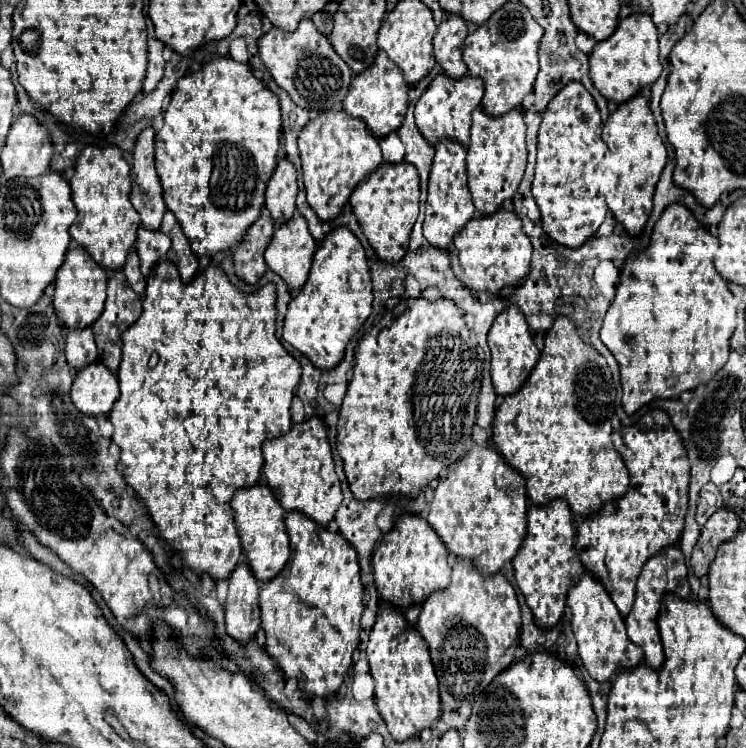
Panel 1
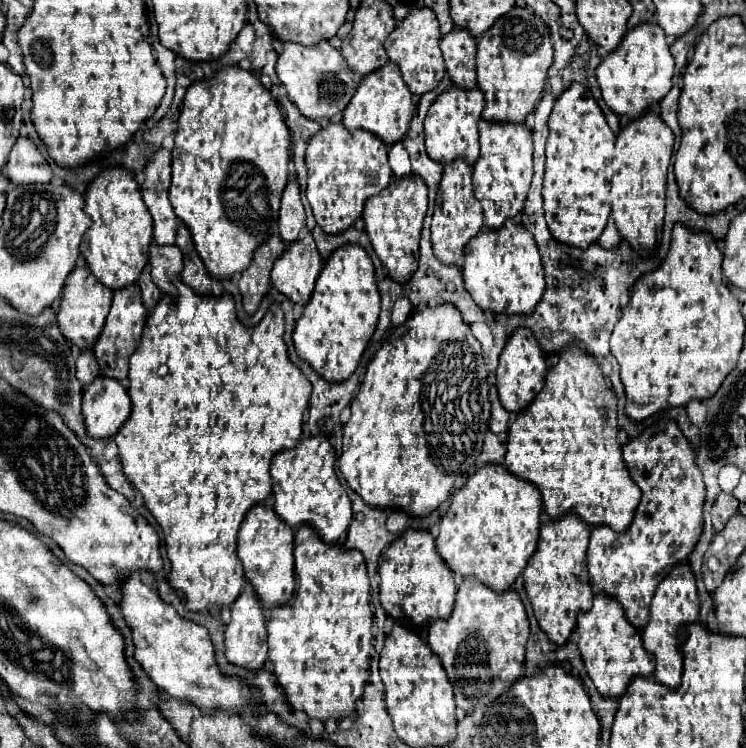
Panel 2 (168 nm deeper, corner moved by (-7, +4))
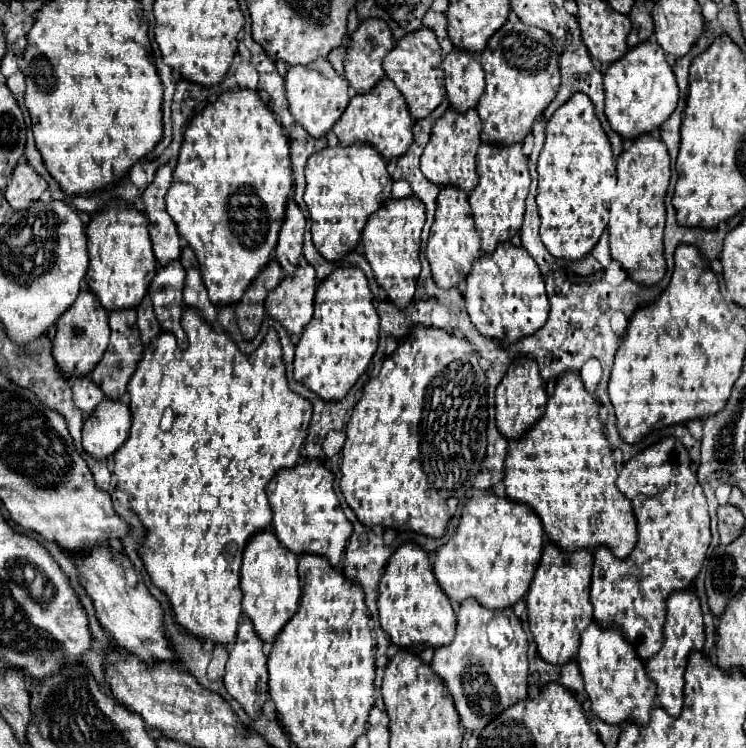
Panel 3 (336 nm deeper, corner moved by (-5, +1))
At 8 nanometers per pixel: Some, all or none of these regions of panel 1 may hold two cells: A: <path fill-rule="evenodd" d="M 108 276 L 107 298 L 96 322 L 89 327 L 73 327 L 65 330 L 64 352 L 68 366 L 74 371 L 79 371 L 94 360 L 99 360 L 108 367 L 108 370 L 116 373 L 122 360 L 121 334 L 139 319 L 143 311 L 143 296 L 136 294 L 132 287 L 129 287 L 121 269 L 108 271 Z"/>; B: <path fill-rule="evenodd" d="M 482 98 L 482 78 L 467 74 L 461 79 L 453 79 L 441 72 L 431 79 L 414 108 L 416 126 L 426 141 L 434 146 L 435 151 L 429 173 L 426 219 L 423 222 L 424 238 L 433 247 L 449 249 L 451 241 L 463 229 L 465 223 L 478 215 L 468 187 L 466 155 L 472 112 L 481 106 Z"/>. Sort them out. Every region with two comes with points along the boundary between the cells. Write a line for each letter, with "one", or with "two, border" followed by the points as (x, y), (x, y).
A: two, border (91, 326), (98, 352), (97, 359)
B: two, border (432, 145), (438, 139), (452, 138), (466, 146)

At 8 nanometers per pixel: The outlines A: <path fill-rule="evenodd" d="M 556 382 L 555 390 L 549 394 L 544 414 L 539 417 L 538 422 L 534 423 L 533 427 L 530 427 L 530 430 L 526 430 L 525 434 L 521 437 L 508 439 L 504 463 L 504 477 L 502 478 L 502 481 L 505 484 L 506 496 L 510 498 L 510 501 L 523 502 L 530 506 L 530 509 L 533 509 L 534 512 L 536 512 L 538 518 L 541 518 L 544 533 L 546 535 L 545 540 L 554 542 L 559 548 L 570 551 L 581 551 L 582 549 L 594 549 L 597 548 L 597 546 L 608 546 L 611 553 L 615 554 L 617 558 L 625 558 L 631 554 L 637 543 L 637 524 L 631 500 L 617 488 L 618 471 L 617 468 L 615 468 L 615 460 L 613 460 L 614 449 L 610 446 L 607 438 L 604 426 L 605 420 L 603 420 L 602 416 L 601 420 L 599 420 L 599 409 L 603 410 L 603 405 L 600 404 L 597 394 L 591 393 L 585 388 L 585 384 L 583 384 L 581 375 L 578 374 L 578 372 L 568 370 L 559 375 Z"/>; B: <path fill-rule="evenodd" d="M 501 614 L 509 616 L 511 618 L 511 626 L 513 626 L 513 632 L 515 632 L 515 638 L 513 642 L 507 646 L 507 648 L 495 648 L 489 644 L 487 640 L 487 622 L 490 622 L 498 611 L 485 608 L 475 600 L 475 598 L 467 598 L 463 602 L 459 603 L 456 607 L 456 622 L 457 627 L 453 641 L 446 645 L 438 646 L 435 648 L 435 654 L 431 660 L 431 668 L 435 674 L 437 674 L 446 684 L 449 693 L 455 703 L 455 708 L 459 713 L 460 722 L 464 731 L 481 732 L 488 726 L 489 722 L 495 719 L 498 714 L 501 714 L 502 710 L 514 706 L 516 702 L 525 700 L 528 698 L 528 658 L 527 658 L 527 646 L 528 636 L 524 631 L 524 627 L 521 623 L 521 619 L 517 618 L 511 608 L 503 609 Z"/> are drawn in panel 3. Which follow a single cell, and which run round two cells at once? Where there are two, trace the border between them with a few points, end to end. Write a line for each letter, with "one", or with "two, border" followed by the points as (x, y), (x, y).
A: one
B: one

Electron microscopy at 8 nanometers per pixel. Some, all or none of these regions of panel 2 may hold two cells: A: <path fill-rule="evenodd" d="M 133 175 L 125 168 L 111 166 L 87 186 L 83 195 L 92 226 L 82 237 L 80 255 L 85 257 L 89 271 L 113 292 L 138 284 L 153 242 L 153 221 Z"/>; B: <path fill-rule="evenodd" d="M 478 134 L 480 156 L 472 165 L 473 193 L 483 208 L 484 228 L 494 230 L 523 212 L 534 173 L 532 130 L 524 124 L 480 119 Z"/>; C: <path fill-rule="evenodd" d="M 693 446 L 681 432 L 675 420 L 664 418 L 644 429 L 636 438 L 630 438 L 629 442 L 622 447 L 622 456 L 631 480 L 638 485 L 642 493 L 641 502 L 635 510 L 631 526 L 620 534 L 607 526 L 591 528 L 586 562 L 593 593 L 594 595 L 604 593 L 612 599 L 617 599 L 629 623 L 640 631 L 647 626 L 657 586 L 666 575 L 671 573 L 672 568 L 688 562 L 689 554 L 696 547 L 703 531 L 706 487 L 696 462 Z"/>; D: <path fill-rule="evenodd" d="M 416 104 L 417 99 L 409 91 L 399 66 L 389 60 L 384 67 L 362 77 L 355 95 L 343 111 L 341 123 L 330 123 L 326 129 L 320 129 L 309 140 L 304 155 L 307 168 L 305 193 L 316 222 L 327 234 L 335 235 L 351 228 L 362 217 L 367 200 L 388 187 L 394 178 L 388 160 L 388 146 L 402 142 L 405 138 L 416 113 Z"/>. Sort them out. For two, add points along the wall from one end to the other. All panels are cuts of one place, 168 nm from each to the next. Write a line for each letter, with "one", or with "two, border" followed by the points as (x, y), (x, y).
A: one
B: one
C: one
D: two, border (341, 122), (348, 130), (356, 128), (369, 130), (388, 145)

